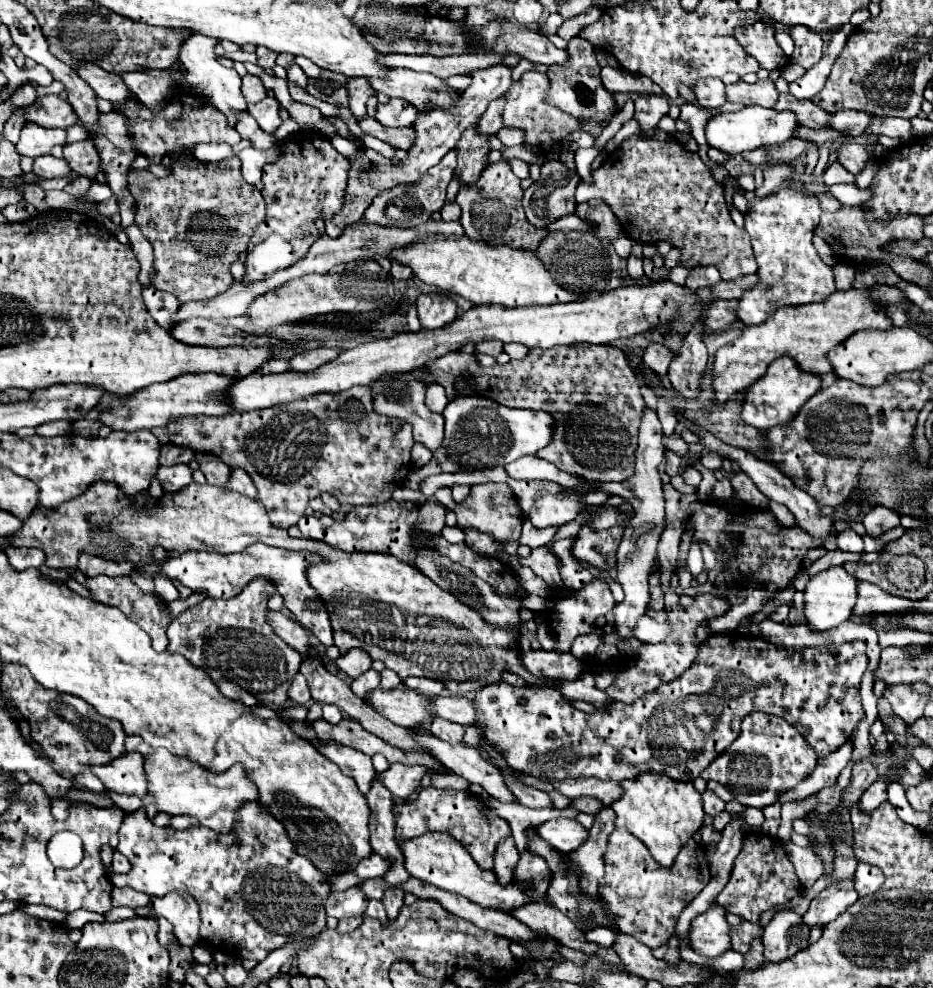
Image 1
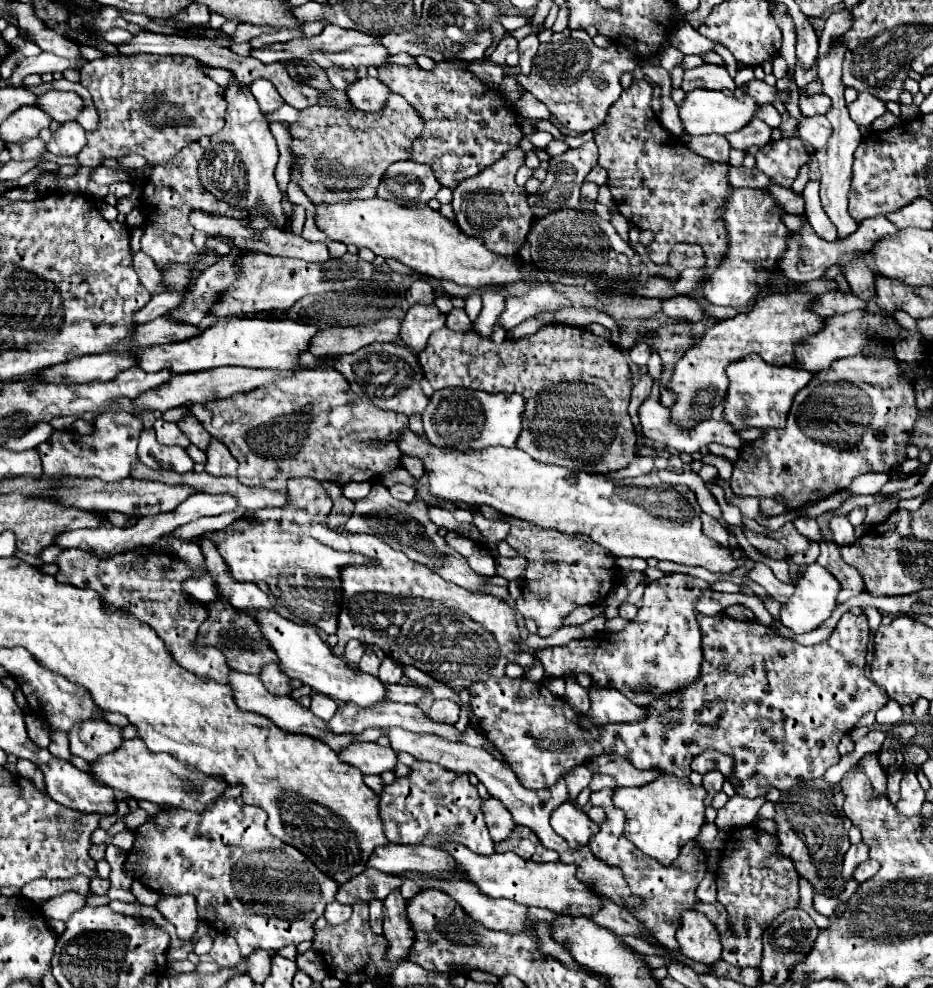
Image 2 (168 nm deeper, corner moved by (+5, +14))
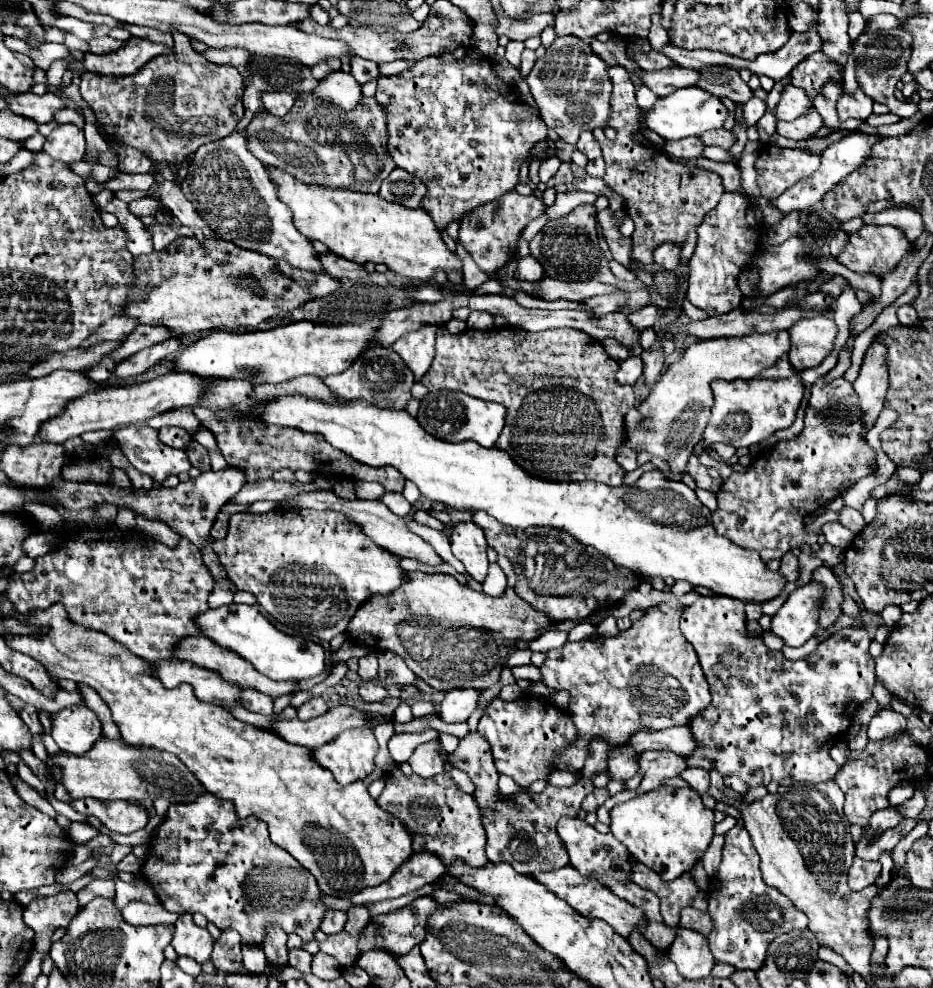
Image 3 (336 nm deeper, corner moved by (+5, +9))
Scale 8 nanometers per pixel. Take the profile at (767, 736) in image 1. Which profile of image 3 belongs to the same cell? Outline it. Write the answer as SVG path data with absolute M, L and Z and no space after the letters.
M686 768L684 772L680 772L680 778L686 780L700 794L708 790L708 772L702 768Z

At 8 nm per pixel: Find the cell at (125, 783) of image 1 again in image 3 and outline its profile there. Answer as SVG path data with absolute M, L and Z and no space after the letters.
M68 706L60 712L50 714L52 738L60 750L70 754L88 752L96 740L102 738L102 724L98 716L86 706Z

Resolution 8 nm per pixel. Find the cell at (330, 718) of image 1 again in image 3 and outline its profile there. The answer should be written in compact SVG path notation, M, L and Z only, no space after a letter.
M310 698L306 704L302 704L298 708L298 718L300 720L310 720L310 718L318 718L328 710L326 702L322 698Z

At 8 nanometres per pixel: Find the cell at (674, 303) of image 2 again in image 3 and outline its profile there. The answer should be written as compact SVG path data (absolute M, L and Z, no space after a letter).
M644 306L644 308L640 308L640 310L636 310L636 312L632 312L632 314L628 314L628 322L636 328L636 330L644 330L644 328L648 328L648 326L652 326L654 324L654 318L656 318L656 306Z

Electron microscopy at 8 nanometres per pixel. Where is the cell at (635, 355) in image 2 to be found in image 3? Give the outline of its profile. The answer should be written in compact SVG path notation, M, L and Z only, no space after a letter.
M630 356L628 360L624 360L620 364L620 370L616 374L616 382L620 382L620 386L634 386L640 376L642 376L642 358Z

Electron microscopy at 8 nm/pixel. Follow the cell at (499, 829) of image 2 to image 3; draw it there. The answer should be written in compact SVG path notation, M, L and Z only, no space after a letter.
M468 732L464 738L460 738L458 748L450 754L448 762L464 770L470 780L474 782L474 798L476 802L486 808L494 808L496 794L498 794L498 770L492 762L490 746L484 738L480 738L478 732Z

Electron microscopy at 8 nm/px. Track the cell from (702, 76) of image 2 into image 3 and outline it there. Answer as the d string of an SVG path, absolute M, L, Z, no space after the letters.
M662 68L662 70L654 70L654 72L640 72L638 74L640 82L644 86L648 86L656 96L668 96L672 94L676 88L686 88L686 86L694 86L700 78L700 74L696 70L686 70L686 68Z

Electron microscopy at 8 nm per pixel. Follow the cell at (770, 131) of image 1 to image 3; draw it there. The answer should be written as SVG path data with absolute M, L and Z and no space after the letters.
M696 86L680 88L664 98L658 98L652 110L640 112L640 122L648 130L662 136L664 140L680 140L686 136L700 136L706 130L718 130L718 128L722 128L726 118L728 118L728 114L726 114L726 108L720 102L720 98L700 90Z

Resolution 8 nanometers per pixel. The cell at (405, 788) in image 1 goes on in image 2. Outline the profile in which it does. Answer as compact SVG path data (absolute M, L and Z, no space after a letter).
M352 743L342 753L342 761L358 767L362 773L382 775L384 771L396 771L398 753L390 747L380 747L376 743Z

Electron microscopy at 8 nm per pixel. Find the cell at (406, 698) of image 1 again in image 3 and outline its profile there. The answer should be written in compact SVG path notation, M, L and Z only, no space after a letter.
M230 604L220 608L208 608L204 614L196 616L196 626L200 626L202 634L210 638L214 644L222 646L248 660L260 674L272 680L306 680L322 674L326 664L322 660L324 648L312 640L300 636L288 636L274 628L274 624L256 610L256 606Z

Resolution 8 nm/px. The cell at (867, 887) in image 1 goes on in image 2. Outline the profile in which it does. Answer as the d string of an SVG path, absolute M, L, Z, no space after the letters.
M868 859L868 861L864 861L862 865L858 865L858 869L854 871L854 879L856 879L858 883L862 883L862 881L870 879L870 877L876 875L876 873L878 873L878 861Z

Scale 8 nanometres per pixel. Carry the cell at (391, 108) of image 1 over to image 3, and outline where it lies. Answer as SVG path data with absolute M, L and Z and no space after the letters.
M338 70L336 74L328 74L328 78L322 78L314 94L346 112L354 110L362 98L360 84L354 80L352 74L346 74L342 70Z

